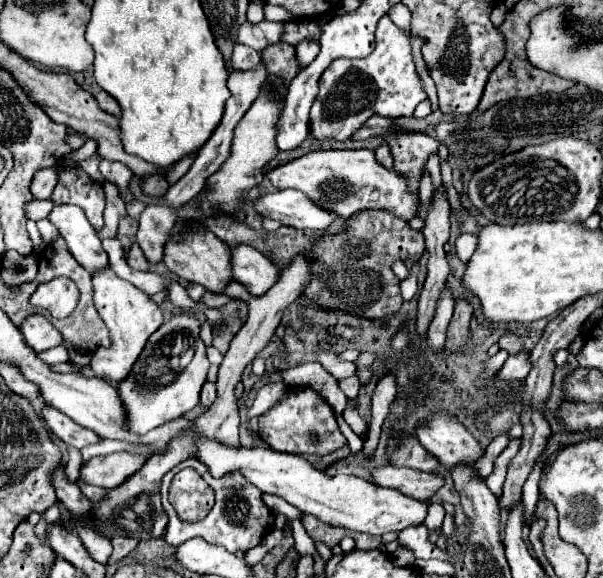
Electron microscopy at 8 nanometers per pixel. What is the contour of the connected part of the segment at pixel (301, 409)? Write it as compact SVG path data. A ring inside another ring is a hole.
M290 386L286 394L266 412L260 416L260 438L276 452L286 454L314 454L314 456L326 456L346 444L346 438L342 436L336 414L332 406L310 386ZM308 434L318 436L318 444L308 442Z

